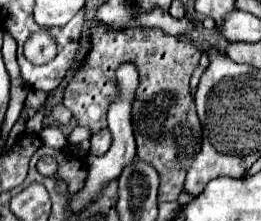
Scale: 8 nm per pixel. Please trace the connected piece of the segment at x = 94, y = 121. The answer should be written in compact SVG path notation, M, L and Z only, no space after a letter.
M92 21L92 49L84 67L76 73L64 93L64 105L80 125L94 131L106 127L108 103L116 99L114 71L120 63L132 61L140 71L140 91L132 107L138 159L152 163L160 175L158 201L176 201L186 179L192 159L202 147L202 127L190 95L190 75L198 65L200 51L180 37L166 35L162 29L128 29L110 31Z

